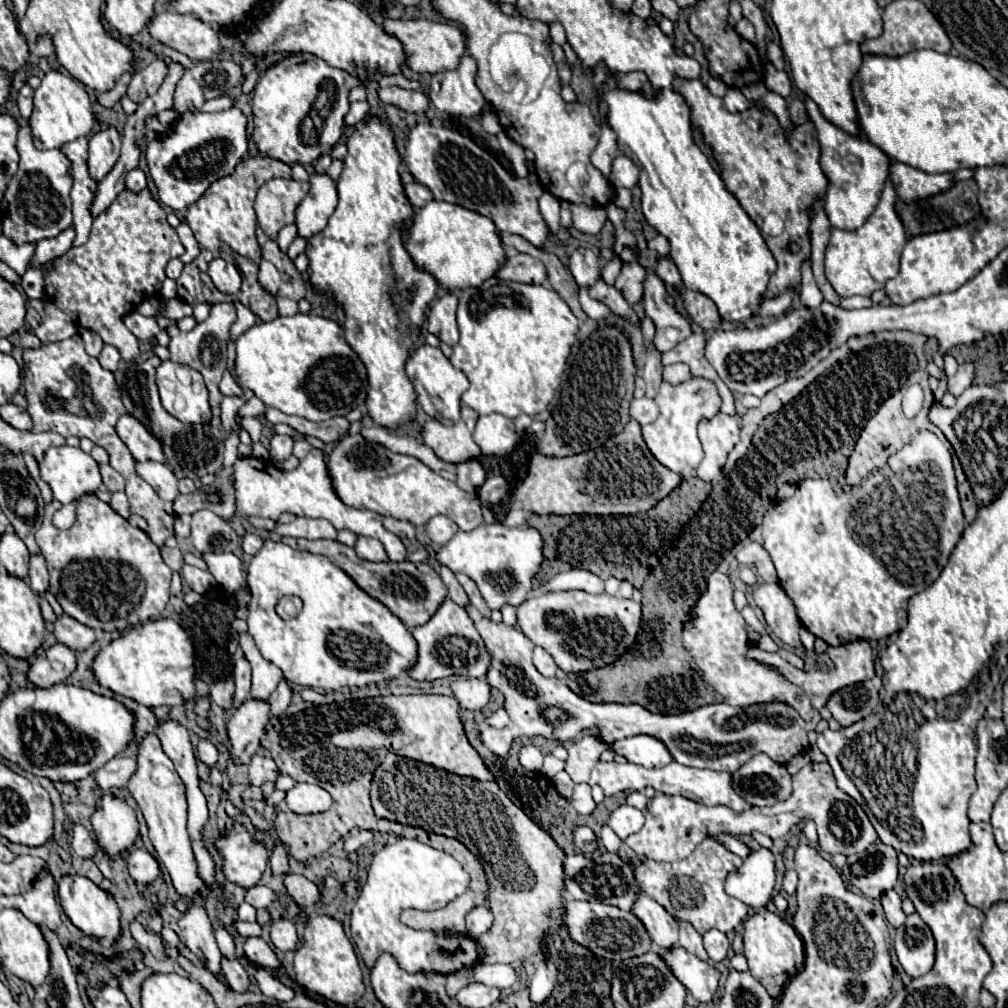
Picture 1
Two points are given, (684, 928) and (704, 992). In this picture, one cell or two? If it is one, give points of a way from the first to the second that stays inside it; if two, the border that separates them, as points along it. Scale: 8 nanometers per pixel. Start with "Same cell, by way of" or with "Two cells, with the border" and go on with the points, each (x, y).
Two cells, with the border (678, 944), (685, 947), (685, 949), (687, 949), (689, 953), (696, 955), (697, 957), (699, 957), (699, 959), (702, 959), (706, 962), (710, 962)

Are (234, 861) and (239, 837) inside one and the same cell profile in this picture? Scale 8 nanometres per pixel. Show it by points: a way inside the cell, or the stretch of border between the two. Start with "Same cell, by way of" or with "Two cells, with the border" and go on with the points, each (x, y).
Same cell, by way of (233, 849)

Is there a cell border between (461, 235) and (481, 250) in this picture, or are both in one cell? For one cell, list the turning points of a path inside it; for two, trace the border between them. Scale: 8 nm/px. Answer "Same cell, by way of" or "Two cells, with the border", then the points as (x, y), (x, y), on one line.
Same cell, by way of (470, 240)

